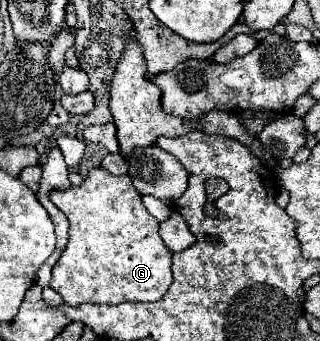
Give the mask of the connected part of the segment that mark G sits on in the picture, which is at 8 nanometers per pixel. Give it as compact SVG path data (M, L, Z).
M105 168L89 172L81 186L69 192L53 192L53 204L69 218L69 242L53 268L51 288L61 294L69 306L77 304L121 304L121 302L157 302L171 284L171 252L159 236L159 220L155 220L135 192L129 176L113 176Z

